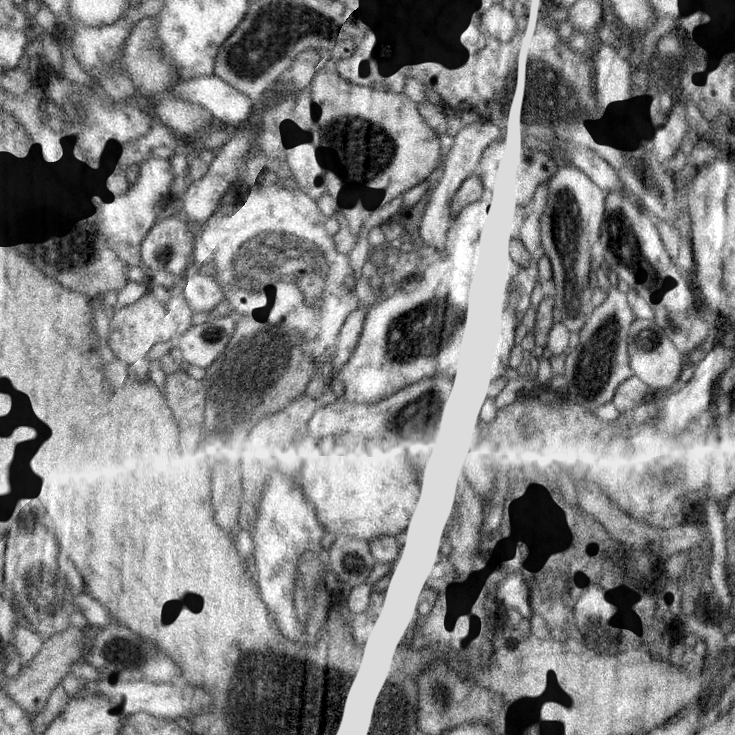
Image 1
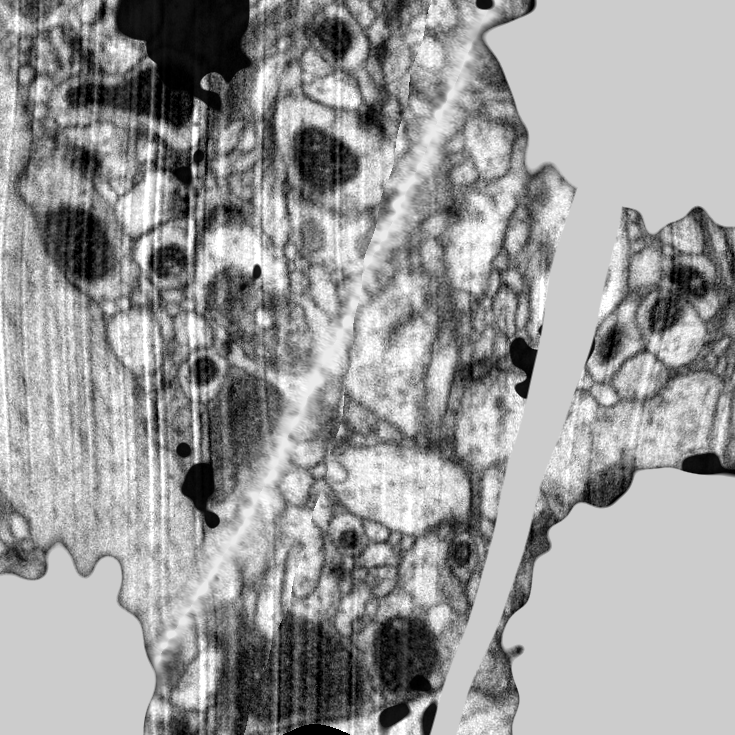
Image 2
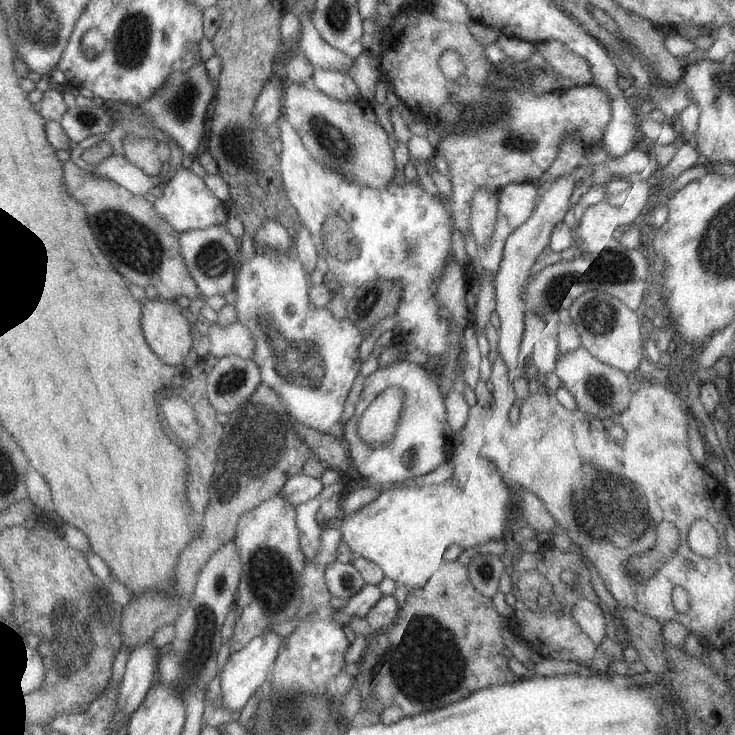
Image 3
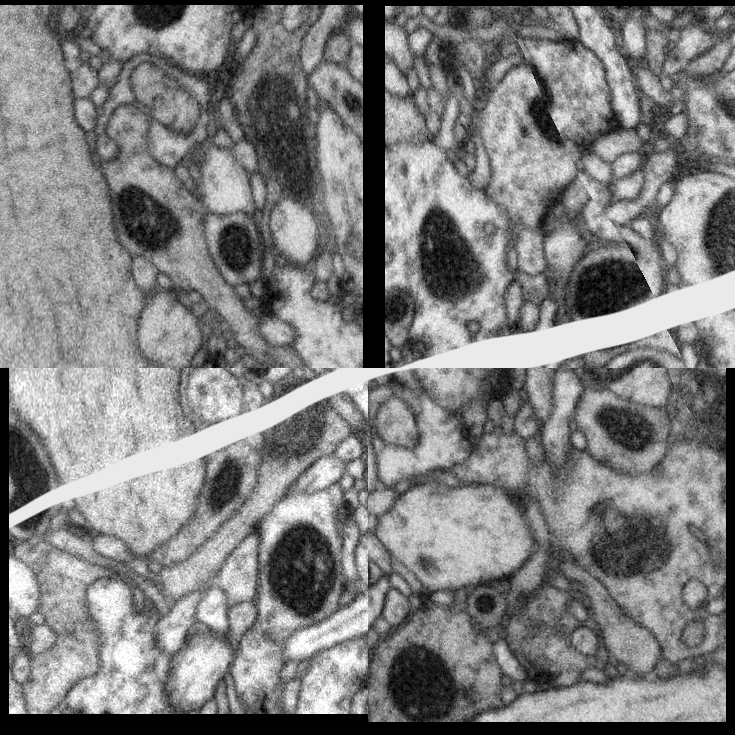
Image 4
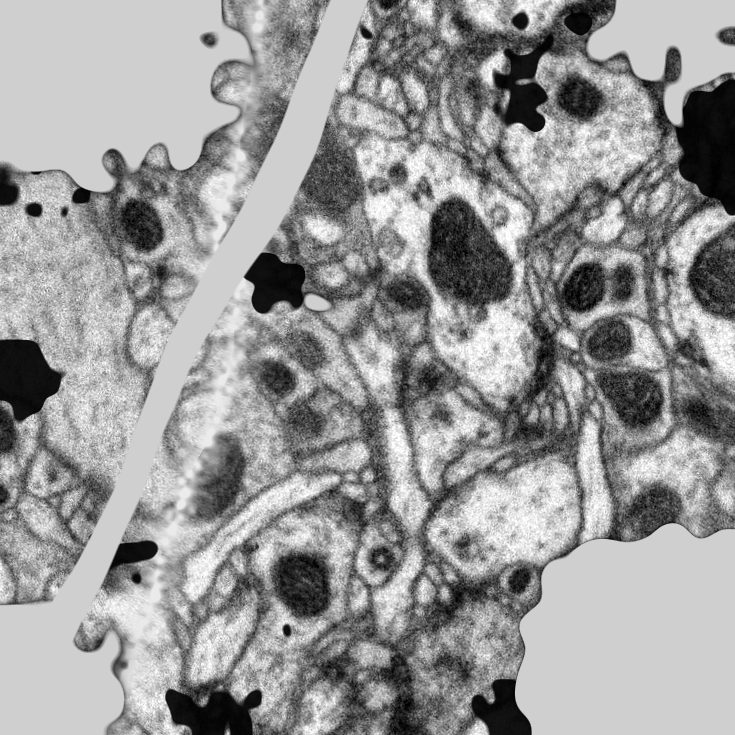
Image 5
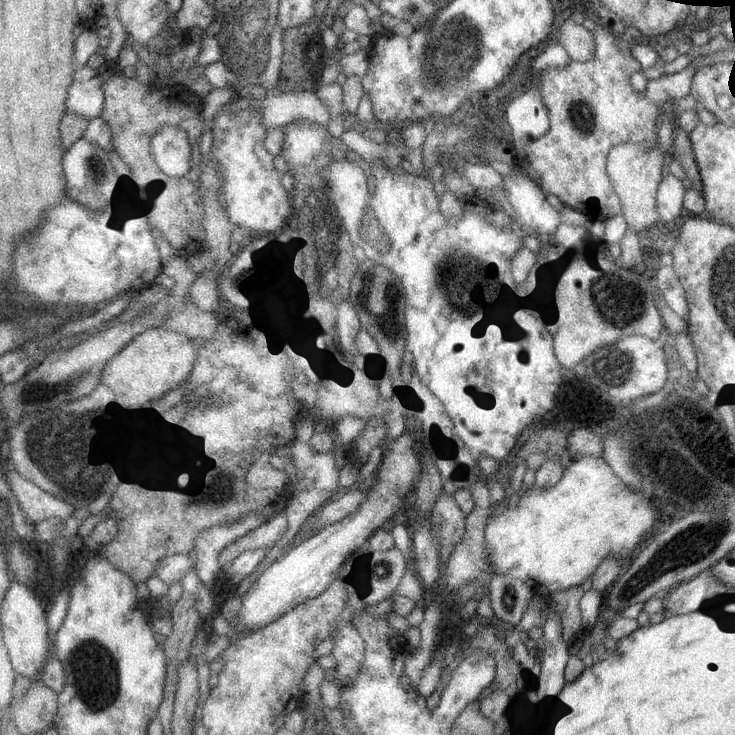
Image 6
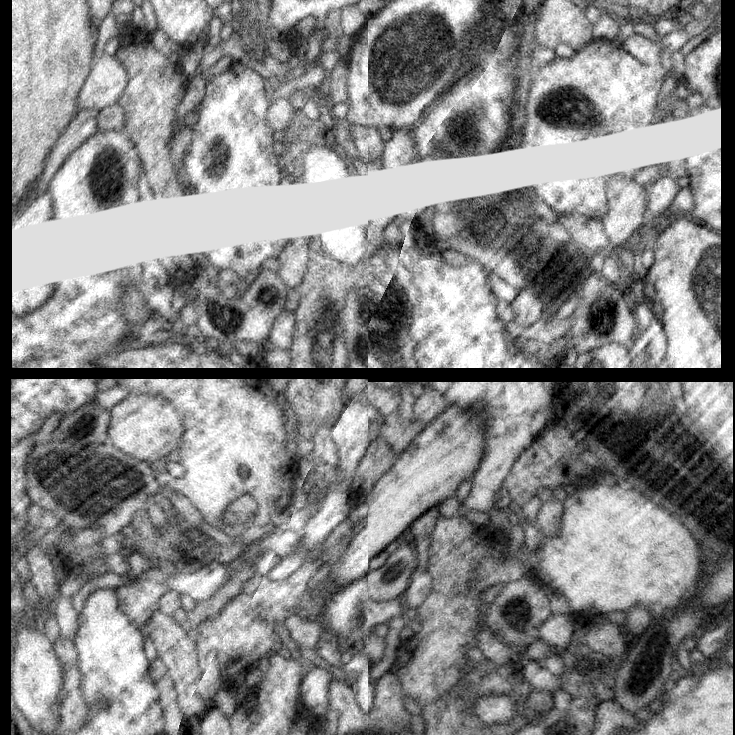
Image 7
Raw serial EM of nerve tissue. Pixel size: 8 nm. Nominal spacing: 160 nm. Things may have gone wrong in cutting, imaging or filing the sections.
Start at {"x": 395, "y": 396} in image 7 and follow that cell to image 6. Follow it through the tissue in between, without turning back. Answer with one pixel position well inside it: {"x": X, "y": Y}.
{"x": 348, "y": 322}

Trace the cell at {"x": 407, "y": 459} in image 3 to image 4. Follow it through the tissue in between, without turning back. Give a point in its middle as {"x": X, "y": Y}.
{"x": 442, "y": 443}

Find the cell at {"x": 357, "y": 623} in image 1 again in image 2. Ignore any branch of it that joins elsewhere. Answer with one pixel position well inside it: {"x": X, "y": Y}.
{"x": 351, "y": 607}

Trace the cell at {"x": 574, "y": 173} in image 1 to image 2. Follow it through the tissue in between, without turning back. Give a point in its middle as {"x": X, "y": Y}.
{"x": 552, "y": 194}

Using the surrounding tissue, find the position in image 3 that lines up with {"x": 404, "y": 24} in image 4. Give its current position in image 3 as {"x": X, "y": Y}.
{"x": 357, "y": 47}

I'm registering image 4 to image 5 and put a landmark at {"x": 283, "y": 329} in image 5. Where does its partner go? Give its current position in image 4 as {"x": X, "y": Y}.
{"x": 265, "y": 352}

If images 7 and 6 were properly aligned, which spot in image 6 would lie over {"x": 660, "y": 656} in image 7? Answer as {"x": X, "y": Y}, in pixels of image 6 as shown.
{"x": 610, "y": 624}

